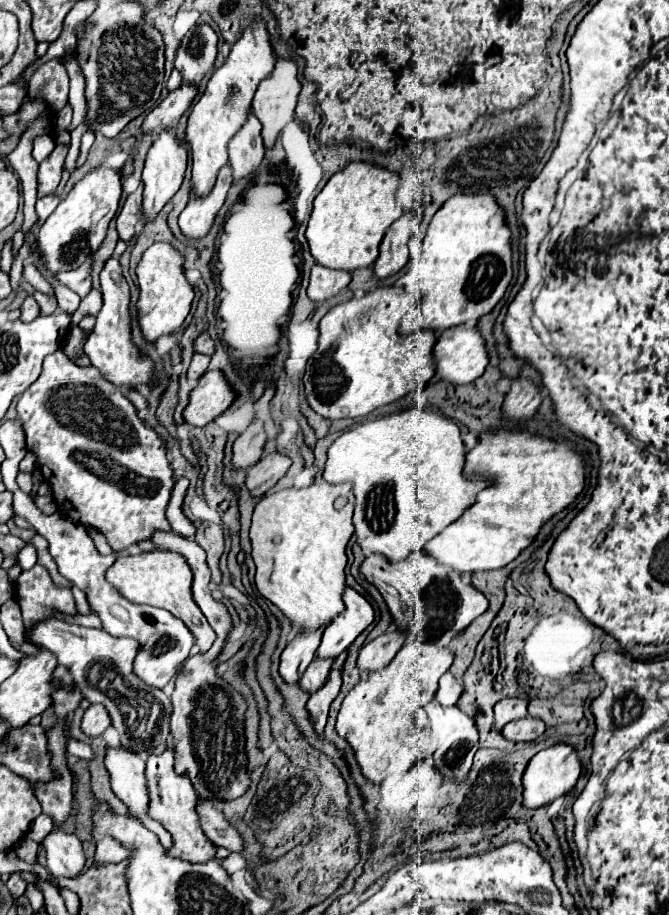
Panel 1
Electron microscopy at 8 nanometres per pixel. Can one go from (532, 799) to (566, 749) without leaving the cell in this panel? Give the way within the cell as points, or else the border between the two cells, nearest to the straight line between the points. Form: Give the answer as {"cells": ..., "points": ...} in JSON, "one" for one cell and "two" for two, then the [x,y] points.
{"cells":"one","points":[[554,768]]}

